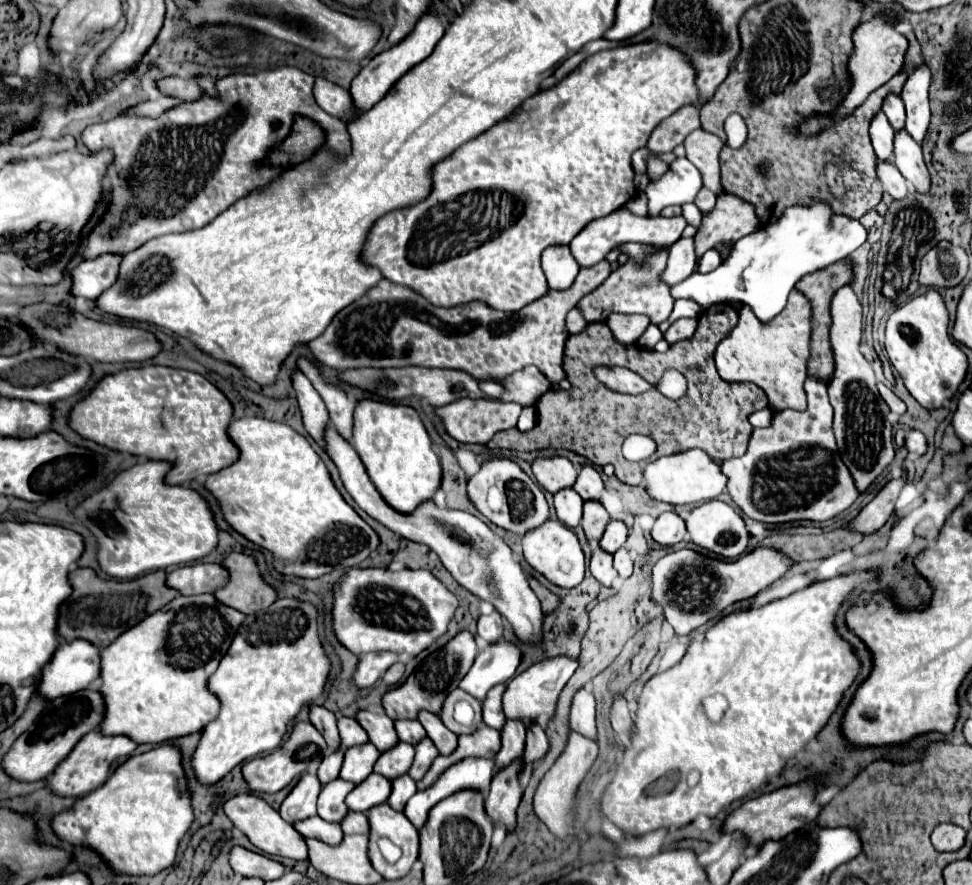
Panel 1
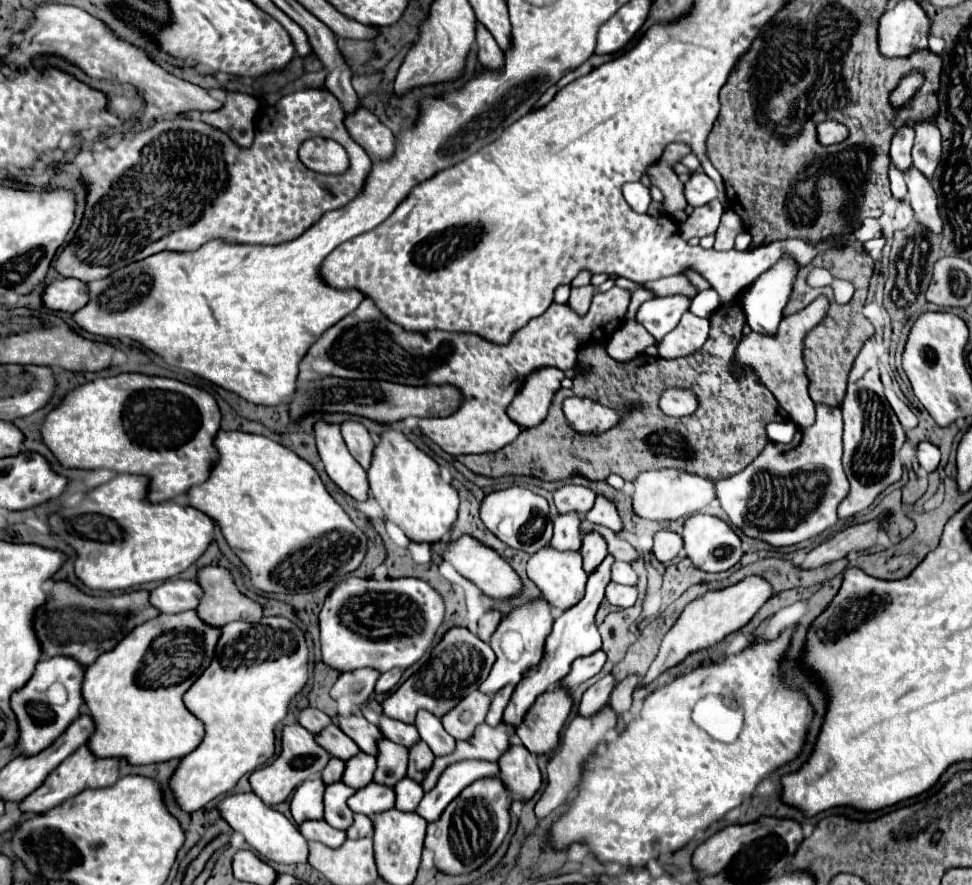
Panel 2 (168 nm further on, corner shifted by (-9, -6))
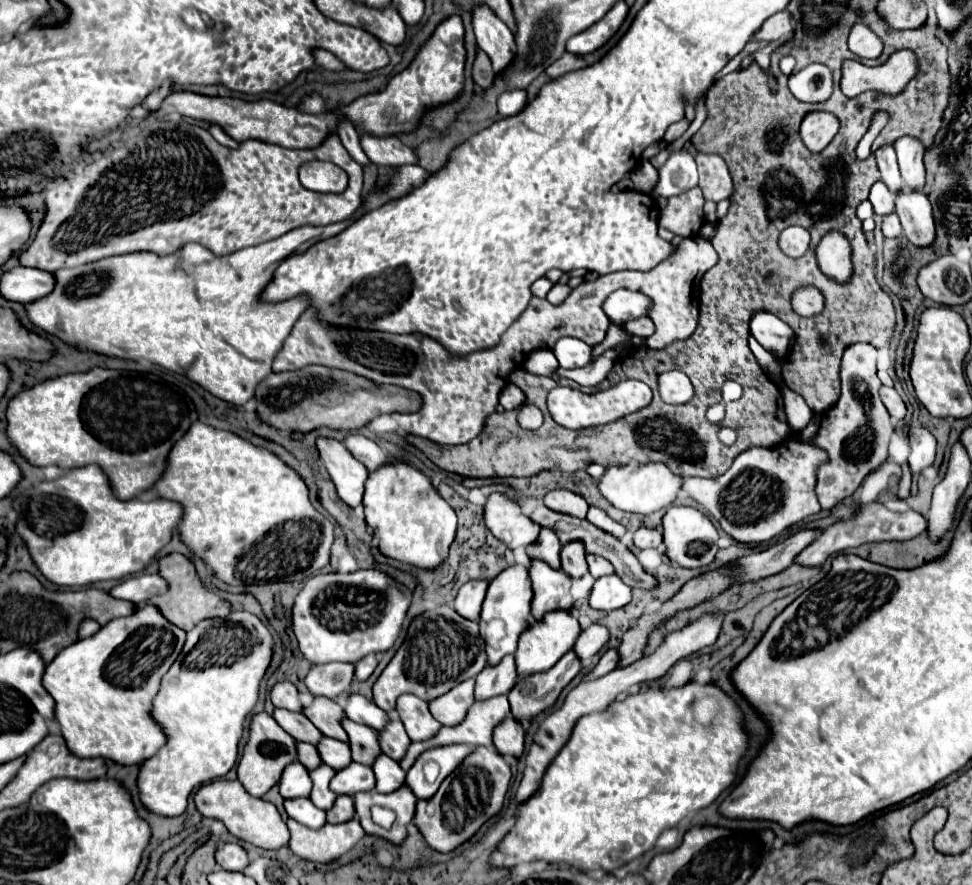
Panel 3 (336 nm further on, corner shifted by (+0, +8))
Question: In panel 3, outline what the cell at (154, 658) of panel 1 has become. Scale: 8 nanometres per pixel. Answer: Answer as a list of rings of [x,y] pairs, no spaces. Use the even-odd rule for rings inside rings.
[[[146,605],[128,617],[118,617],[110,621],[96,635],[76,641],[68,649],[62,649],[58,657],[46,665],[42,683],[54,699],[54,717],[60,723],[66,747],[74,757],[100,757],[120,765],[136,765],[152,757],[166,743],[166,735],[150,717],[150,701],[154,699],[160,687],[162,675],[182,651],[184,639],[186,631],[168,623],[154,605]]]

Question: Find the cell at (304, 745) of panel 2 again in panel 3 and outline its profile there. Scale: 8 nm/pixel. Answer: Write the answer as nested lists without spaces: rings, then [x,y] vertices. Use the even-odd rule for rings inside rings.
[[[258,713],[250,721],[250,737],[237,766],[237,779],[252,797],[262,797],[270,787],[280,781],[286,765],[296,761],[296,739],[288,735],[268,713]]]

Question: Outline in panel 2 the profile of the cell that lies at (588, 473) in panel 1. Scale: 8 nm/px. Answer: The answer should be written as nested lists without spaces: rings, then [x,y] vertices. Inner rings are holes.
[[[597,495],[593,507],[587,511],[585,519],[589,523],[597,523],[597,525],[605,525],[613,531],[621,531],[623,523],[621,517],[617,515],[617,507],[613,507],[613,503],[609,503],[609,499],[605,499],[603,495]]]

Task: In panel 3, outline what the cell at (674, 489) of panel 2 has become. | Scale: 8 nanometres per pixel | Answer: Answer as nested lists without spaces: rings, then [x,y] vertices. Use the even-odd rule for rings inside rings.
[[[630,461],[628,465],[622,467],[608,467],[604,475],[598,479],[598,489],[608,503],[612,503],[620,511],[628,513],[640,513],[640,515],[650,515],[662,507],[672,505],[676,499],[678,491],[682,487],[682,477],[674,475],[664,463],[638,463]]]

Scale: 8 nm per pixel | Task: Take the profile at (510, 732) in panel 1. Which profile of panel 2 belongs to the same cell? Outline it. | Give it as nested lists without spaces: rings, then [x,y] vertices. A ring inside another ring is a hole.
[[[607,555],[603,559],[603,563],[589,575],[585,597],[577,605],[573,605],[571,609],[559,613],[559,617],[555,619],[553,631],[551,631],[551,635],[547,637],[547,643],[545,643],[545,655],[543,655],[541,663],[533,671],[525,673],[523,681],[515,687],[515,691],[511,695],[511,701],[509,701],[507,709],[505,709],[503,721],[509,723],[511,727],[521,725],[521,719],[525,717],[525,711],[529,711],[533,701],[541,693],[545,693],[549,687],[555,687],[557,681],[561,681],[569,673],[569,667],[577,657],[583,657],[583,655],[589,655],[589,653],[601,649],[601,635],[599,635],[597,625],[595,625],[595,613],[597,613],[597,609],[599,609],[599,605],[601,605],[601,601],[605,597],[605,587],[611,581],[609,571],[611,571],[613,561],[615,561],[613,555]]]

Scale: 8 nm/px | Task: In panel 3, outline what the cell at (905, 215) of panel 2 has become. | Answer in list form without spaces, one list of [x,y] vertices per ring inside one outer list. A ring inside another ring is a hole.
[[[890,213],[890,215],[886,215],[886,217],[882,219],[882,233],[884,233],[886,239],[896,239],[896,237],[902,235],[900,221],[898,221],[898,217],[896,217],[894,213]]]

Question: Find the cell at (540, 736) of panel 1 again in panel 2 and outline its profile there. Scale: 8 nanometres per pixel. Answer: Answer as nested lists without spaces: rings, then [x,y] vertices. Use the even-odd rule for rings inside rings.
[[[561,687],[545,691],[517,727],[521,743],[531,753],[551,753],[557,747],[559,731],[569,715],[569,709],[571,697],[567,691]]]

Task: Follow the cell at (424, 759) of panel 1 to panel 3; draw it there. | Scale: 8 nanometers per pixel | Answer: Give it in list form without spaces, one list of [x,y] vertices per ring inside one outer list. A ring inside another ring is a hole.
[[[396,711],[390,713],[388,725],[384,725],[384,729],[378,731],[378,741],[380,741],[380,749],[384,755],[392,757],[394,761],[400,761],[404,757],[404,751],[410,745],[410,737],[406,735],[404,725],[400,723]]]

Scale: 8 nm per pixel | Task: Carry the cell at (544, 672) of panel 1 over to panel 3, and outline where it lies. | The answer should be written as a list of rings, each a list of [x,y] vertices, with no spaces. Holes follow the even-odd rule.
[[[594,623],[580,633],[580,637],[574,645],[574,653],[580,659],[588,659],[588,657],[596,655],[608,641],[610,641],[610,631],[604,625]]]

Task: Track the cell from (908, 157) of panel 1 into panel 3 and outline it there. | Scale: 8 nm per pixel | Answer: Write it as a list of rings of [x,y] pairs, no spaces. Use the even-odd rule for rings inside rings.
[[[900,191],[896,195],[896,215],[900,217],[902,231],[914,247],[930,247],[936,239],[936,225],[932,205],[922,191]]]

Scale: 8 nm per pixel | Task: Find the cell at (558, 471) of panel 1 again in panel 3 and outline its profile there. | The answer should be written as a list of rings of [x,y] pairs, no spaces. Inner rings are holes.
[[[566,489],[550,491],[544,497],[544,505],[558,513],[570,513],[572,517],[580,517],[580,519],[586,519],[586,513],[588,513],[588,503],[584,501],[584,497]]]

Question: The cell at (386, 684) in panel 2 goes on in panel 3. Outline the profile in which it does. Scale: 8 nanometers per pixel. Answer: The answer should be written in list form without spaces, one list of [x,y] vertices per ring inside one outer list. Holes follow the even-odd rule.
[[[368,655],[368,657],[360,659],[360,661],[354,665],[354,669],[356,669],[356,679],[358,679],[358,681],[366,681],[366,679],[372,675],[372,671],[376,669],[376,665],[378,665],[378,657],[376,657],[376,655]]]

